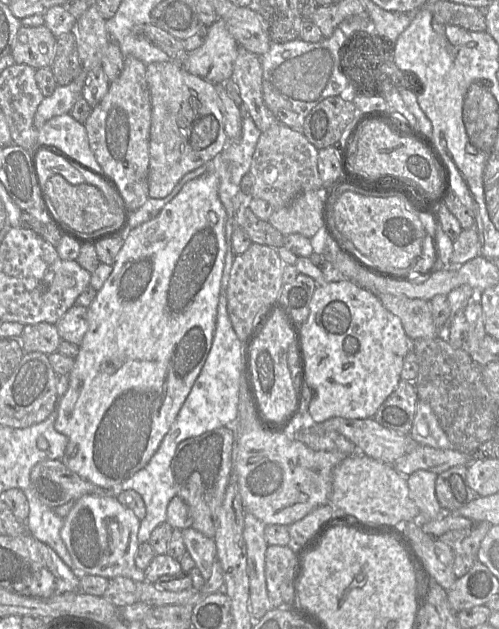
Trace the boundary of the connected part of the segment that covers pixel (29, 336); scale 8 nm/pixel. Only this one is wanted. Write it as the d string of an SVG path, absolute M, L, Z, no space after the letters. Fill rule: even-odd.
M37 323L25 325L20 342L25 353L41 352L49 355L58 351L61 337L55 324Z

